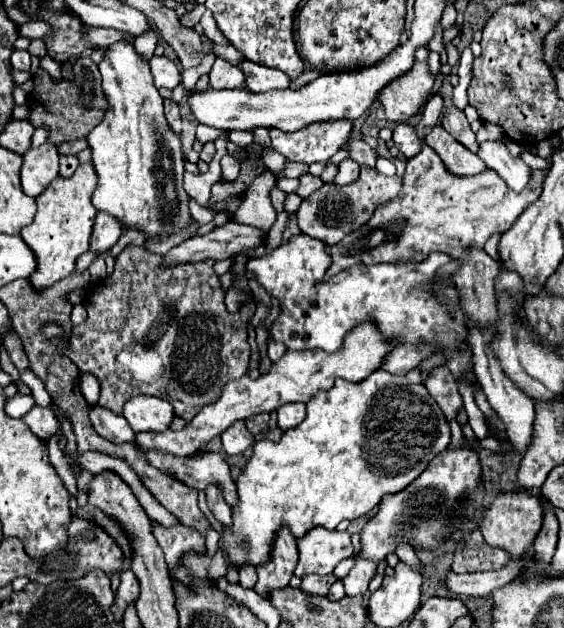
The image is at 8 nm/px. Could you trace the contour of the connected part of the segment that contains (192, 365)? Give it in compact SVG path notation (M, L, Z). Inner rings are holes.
M129 244L115 258L113 274L109 274L99 286L89 286L83 298L83 306L87 308L87 320L79 326L73 326L69 340L71 348L67 356L81 372L89 372L99 378L101 406L121 414L125 400L139 394L147 394L167 400L175 408L175 416L189 422L203 406L219 398L221 388L227 380L235 380L247 374L247 326L255 314L257 304L249 302L241 306L235 314L227 312L223 304L223 288L219 276L213 270L213 264L213 260L203 260L197 264L163 266L161 254L149 252L143 246Z

